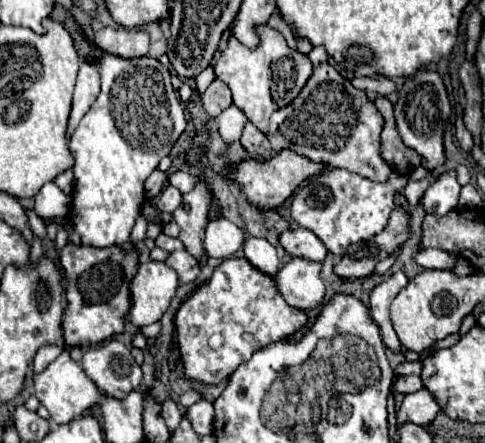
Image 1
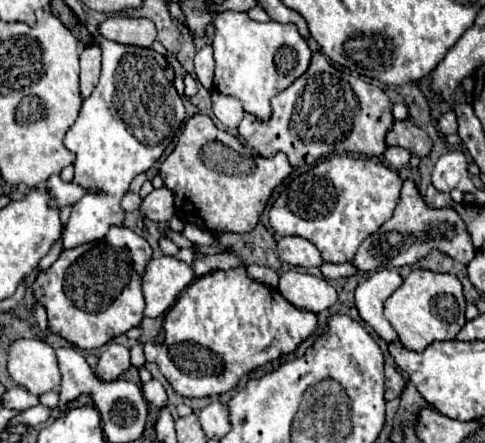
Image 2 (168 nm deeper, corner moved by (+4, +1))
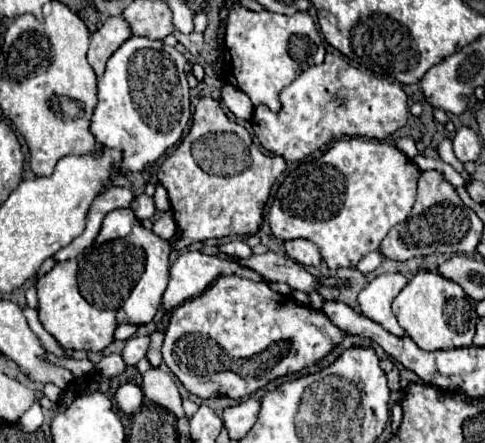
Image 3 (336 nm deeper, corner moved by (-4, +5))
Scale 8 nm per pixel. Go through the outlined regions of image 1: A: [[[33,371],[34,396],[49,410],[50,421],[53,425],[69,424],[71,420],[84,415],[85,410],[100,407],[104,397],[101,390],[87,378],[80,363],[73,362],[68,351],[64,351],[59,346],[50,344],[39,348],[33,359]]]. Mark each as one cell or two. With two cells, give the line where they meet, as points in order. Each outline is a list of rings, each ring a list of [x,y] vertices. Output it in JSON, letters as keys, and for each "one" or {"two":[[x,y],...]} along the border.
{"A":{"two":[[63,350],[42,371],[34,373]]}}

